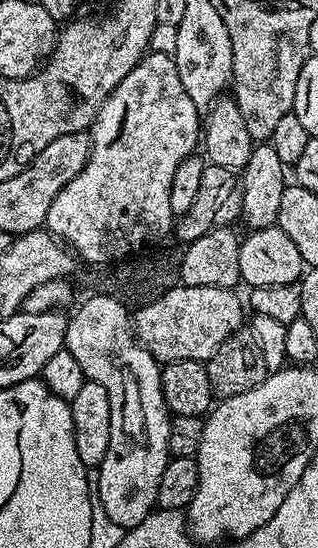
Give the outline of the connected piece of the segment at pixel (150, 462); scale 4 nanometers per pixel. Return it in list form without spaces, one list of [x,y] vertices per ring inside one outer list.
[[[90,295],[90,300],[78,303],[68,317],[65,346],[79,361],[86,380],[99,382],[111,398],[111,442],[107,446],[107,458],[103,458],[99,472],[99,486],[95,493],[96,503],[106,512],[107,518],[123,529],[134,528],[157,508],[159,478],[167,470],[169,454],[169,425],[171,413],[165,405],[161,385],[162,365],[147,351],[135,335],[135,324],[126,305],[115,298]]]

